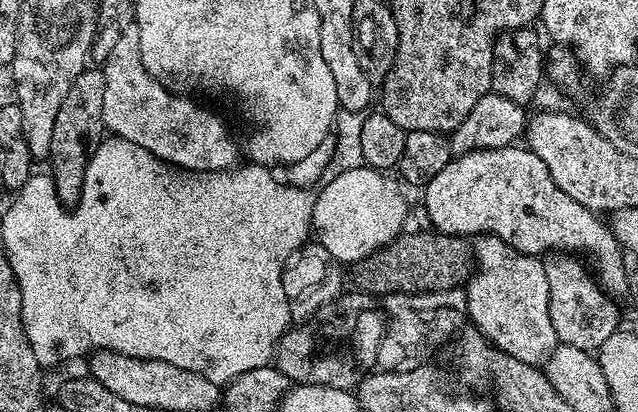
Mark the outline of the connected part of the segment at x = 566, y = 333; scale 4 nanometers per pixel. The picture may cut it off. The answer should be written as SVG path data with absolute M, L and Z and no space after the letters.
M552 252L543 259L543 263L550 324L554 324L557 343L589 352L599 351L602 341L600 326L606 325L616 314L615 308L608 303L611 301L594 281L593 275L584 271L585 263L579 257L568 252Z

